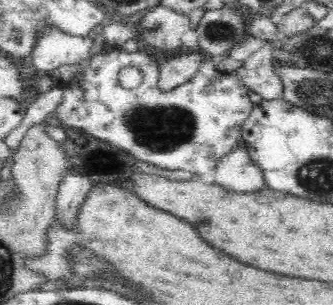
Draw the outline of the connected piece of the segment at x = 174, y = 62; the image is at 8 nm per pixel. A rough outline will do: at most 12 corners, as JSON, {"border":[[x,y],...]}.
{"border":[[178,50],[160,65],[159,86],[188,82],[208,56]]}

